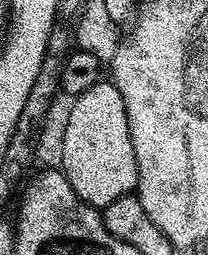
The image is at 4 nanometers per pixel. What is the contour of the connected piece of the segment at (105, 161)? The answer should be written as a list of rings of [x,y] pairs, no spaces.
[[[109,80],[95,83],[87,88],[87,92],[76,95],[72,102],[65,131],[61,134],[59,166],[71,188],[75,188],[75,196],[79,196],[79,200],[89,206],[103,208],[137,189],[135,148],[131,144],[127,108],[119,88]]]

